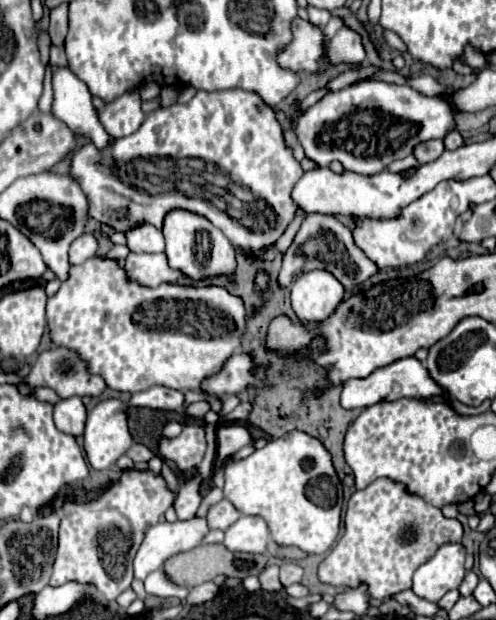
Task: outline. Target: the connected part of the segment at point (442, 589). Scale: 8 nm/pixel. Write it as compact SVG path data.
M446 543L436 555L414 573L412 591L428 601L440 601L448 591L458 589L464 579L466 549L462 543Z

